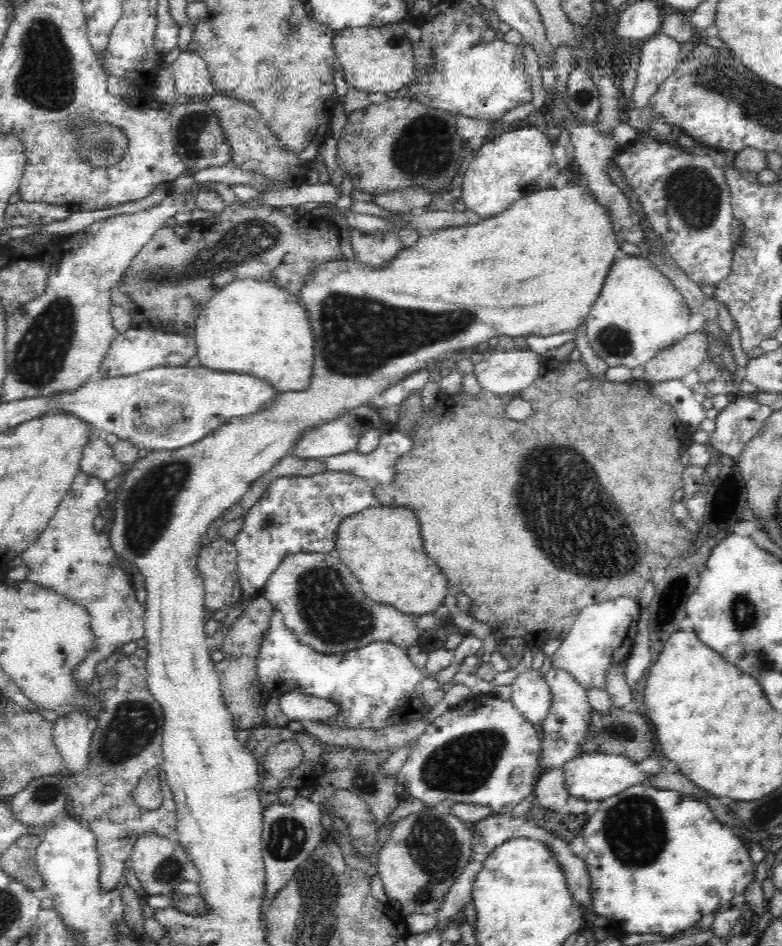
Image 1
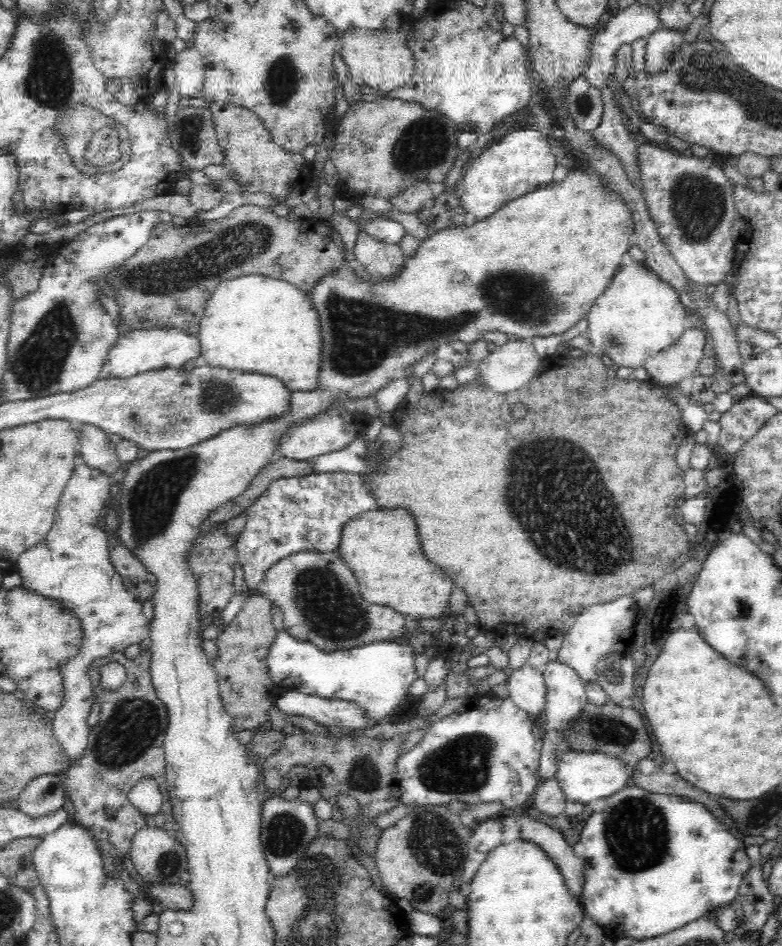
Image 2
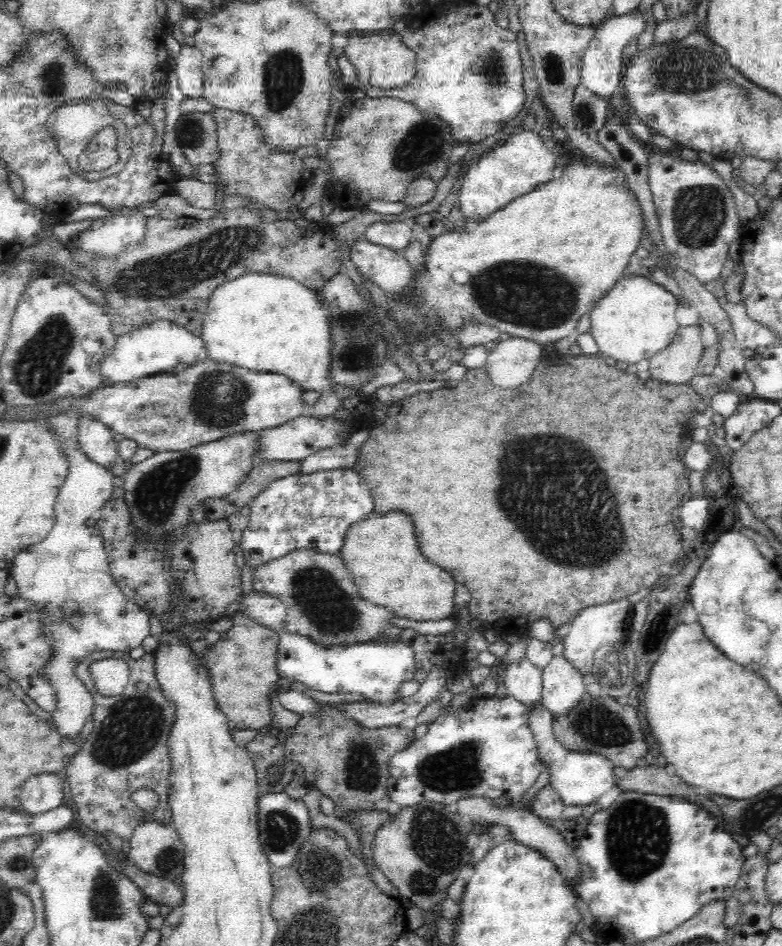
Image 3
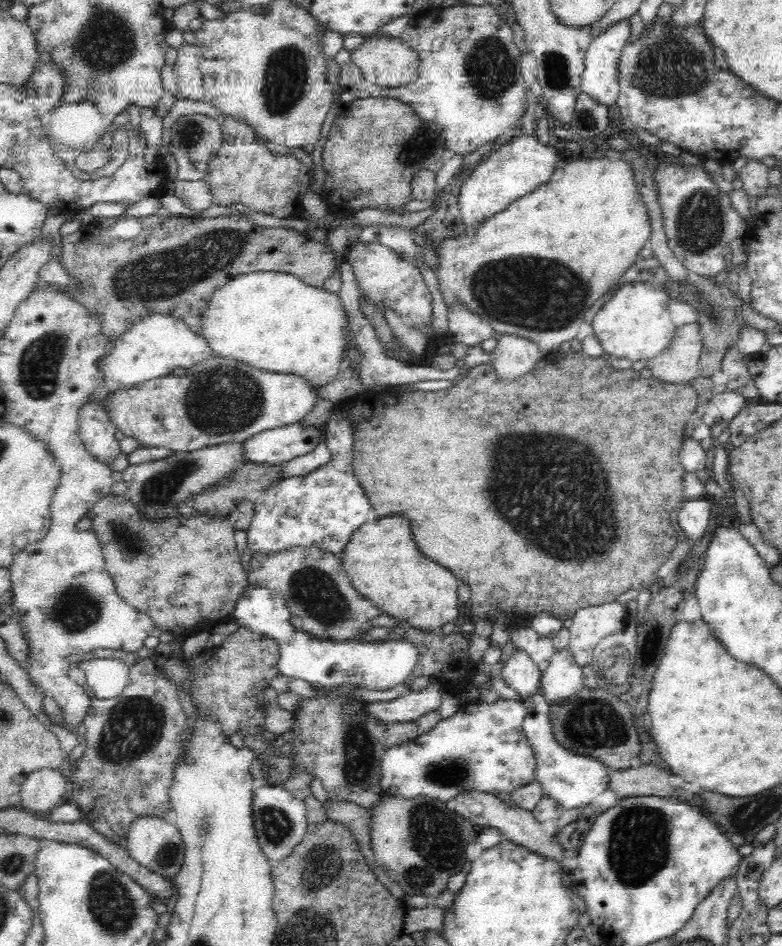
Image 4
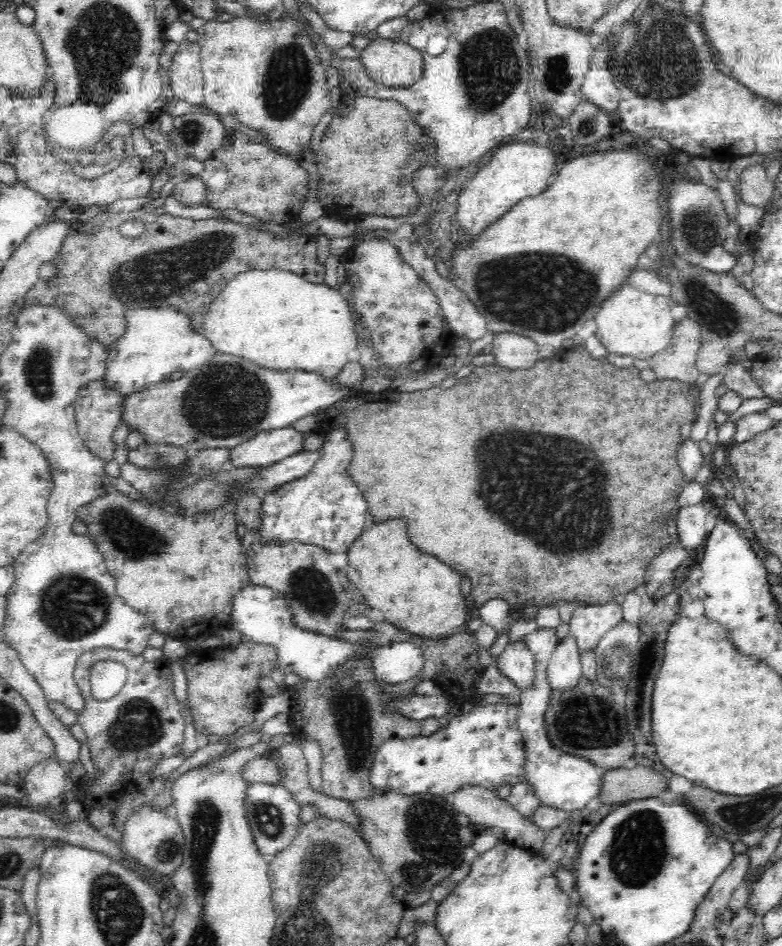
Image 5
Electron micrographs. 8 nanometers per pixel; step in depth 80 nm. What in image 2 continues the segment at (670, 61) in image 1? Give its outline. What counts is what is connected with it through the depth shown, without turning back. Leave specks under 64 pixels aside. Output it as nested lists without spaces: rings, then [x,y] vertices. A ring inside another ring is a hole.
[[[658,27],[646,37],[645,66],[650,73],[668,66],[673,52],[684,41],[684,33],[670,27]]]

